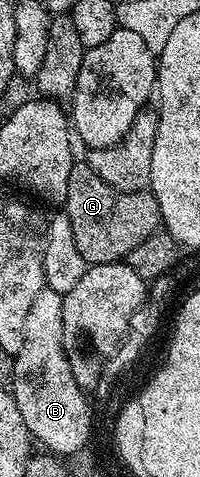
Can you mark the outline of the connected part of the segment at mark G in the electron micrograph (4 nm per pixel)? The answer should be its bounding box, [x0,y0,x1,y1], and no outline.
[62,161,162,265]

